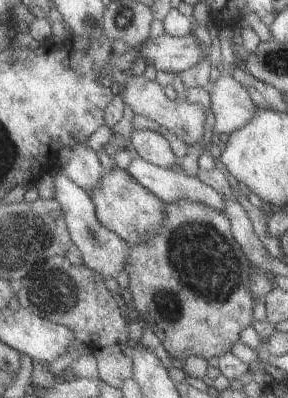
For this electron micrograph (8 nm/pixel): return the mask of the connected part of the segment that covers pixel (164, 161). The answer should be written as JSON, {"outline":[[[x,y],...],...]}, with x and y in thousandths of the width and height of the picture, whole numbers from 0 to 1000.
{"outline":[[[486,324],[462,332],[458,369],[483,392],[542,415],[594,422],[615,410],[615,389],[594,372],[594,357],[566,337],[521,324]]]}

